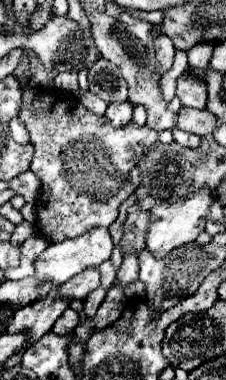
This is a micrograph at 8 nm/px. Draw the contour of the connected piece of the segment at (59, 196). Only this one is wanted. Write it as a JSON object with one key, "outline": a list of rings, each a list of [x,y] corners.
{"outline":[[[34,89],[32,103],[22,103],[20,121],[26,125],[30,133],[30,141],[34,145],[34,159],[30,163],[30,171],[40,179],[40,199],[36,203],[36,229],[46,241],[64,241],[94,227],[108,227],[118,217],[118,207],[134,193],[130,183],[130,169],[138,165],[140,157],[158,143],[160,131],[150,129],[148,125],[138,127],[128,123],[120,129],[108,125],[106,117],[94,115],[82,103],[72,103],[72,95],[62,93],[58,89]]]}

